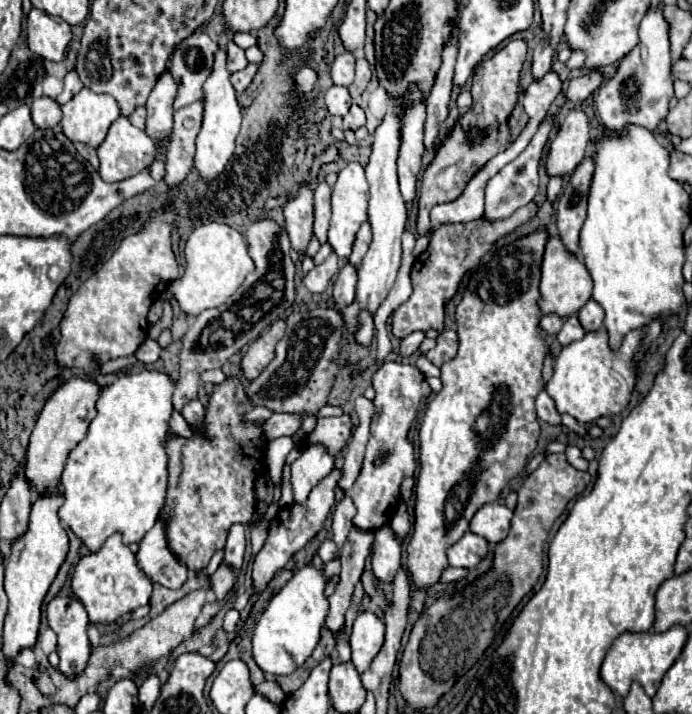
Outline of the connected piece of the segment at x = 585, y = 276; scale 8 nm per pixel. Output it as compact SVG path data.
M550 238L546 248L544 248L544 258L542 258L542 268L540 268L540 310L542 314L556 314L560 318L568 318L576 314L592 294L592 278L586 270L586 266L570 252L566 252L564 244L560 238Z

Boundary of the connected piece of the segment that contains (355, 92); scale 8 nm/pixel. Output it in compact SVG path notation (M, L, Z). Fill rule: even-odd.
M360 54L360 56L356 58L356 78L354 78L354 82L348 86L352 98L362 96L362 92L366 90L366 86L368 86L368 82L370 82L370 76L372 76L372 74L370 74L370 64L368 64L366 58Z

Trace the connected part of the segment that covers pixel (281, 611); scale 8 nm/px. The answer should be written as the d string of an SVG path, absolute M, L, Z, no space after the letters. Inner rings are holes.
M314 564L300 566L292 580L270 600L262 618L254 630L254 660L256 664L270 674L286 676L292 674L298 666L306 662L320 640L320 628L326 622L328 598L324 596L324 574Z

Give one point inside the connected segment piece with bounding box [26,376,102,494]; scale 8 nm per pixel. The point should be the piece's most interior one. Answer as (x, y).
(63, 421)

